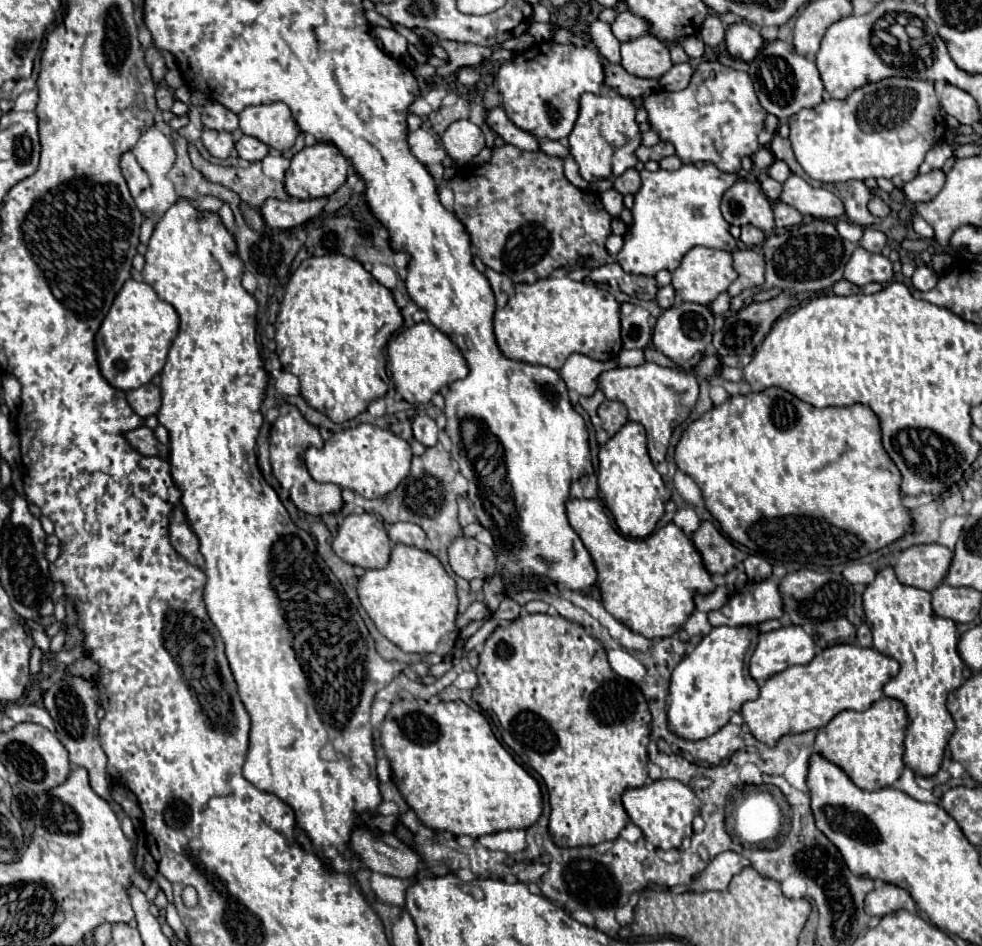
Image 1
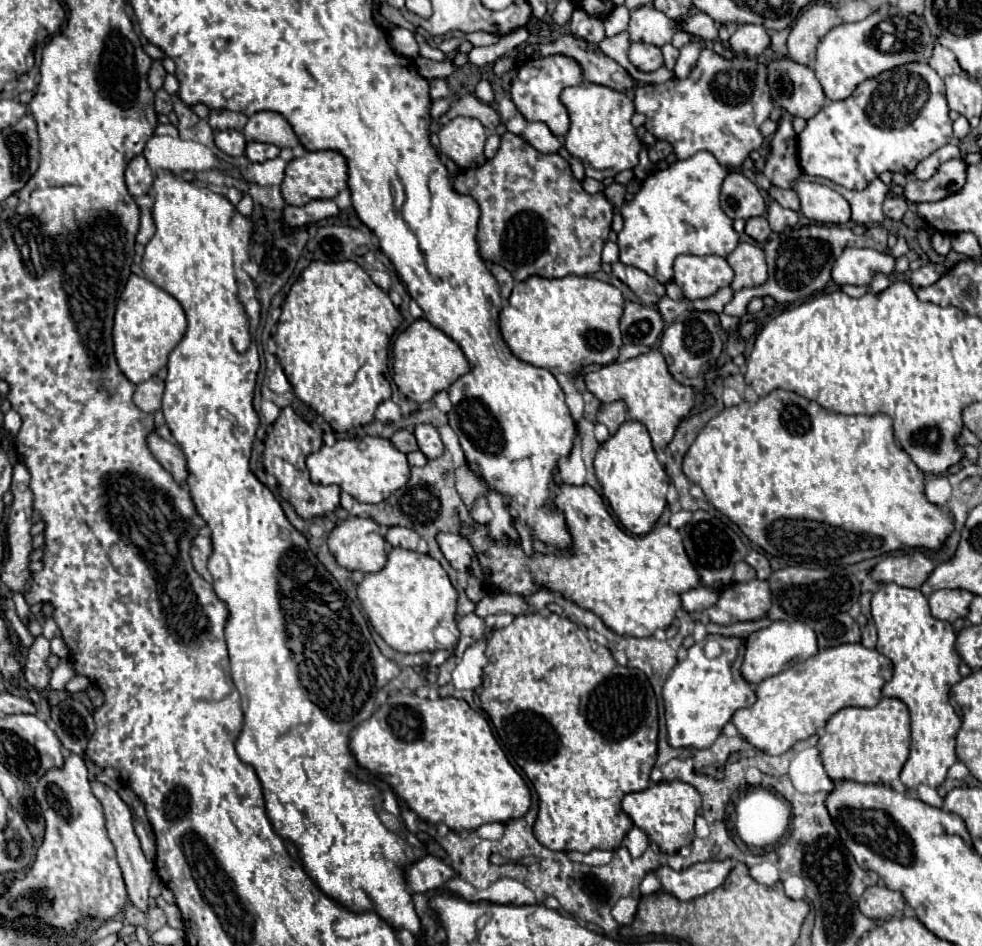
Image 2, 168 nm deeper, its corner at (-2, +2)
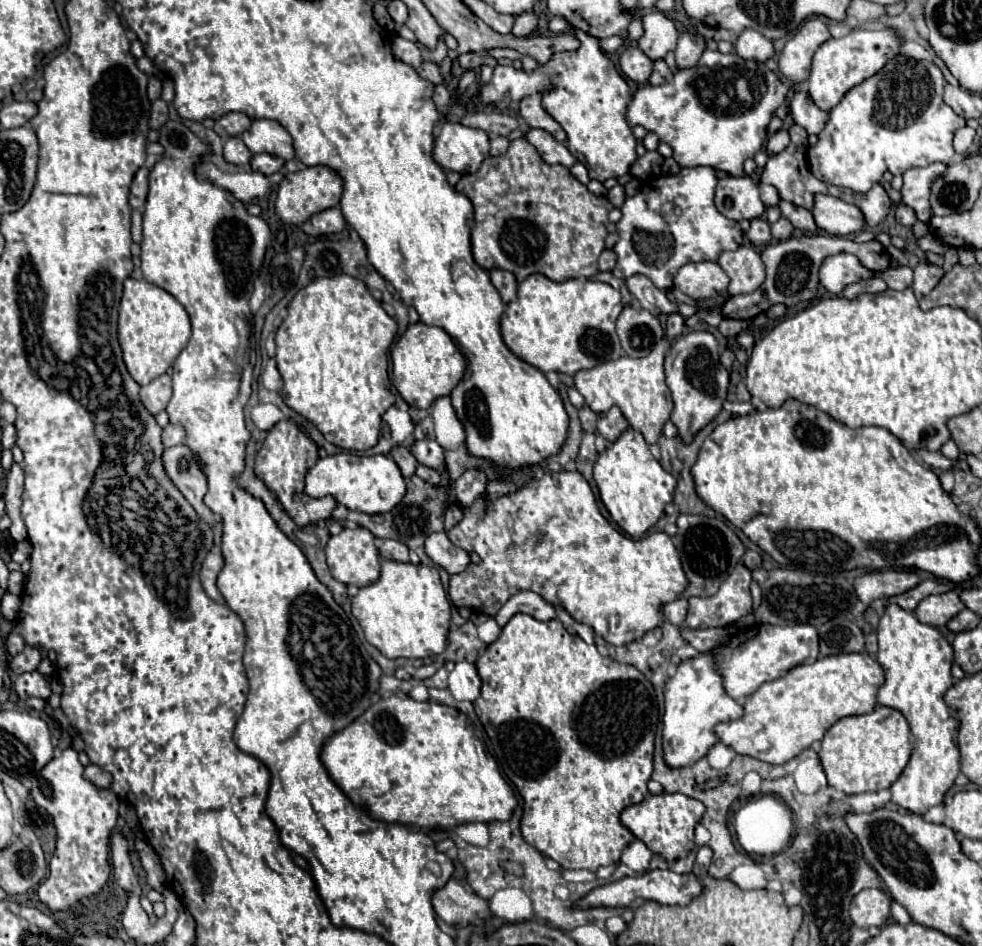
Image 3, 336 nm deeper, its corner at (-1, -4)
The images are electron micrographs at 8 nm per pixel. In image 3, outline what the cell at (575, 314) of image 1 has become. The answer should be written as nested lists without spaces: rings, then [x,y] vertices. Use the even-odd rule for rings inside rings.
[[[536,273],[518,285],[518,297],[506,305],[500,319],[502,339],[514,355],[542,373],[556,371],[576,375],[582,369],[592,369],[622,357],[614,327],[622,309],[620,291],[612,289],[608,283],[580,279],[554,283]]]

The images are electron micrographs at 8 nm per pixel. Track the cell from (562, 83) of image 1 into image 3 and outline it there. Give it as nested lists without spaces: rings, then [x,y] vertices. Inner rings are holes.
[[[536,93],[536,95],[528,95],[520,101],[520,115],[524,117],[524,121],[530,127],[538,127],[548,131],[550,135],[554,135],[554,139],[558,139],[560,143],[566,141],[566,133],[560,127],[560,123],[542,107],[542,97],[544,93]]]

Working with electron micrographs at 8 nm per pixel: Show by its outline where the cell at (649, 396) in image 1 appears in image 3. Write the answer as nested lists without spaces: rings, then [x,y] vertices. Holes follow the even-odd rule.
[[[662,339],[652,349],[652,353],[642,359],[620,357],[618,361],[608,361],[592,369],[578,371],[574,375],[576,389],[580,391],[580,395],[586,399],[586,405],[594,413],[606,413],[612,405],[618,405],[624,417],[628,419],[630,427],[640,431],[648,445],[654,445],[662,433],[664,423],[670,419],[670,413],[672,413],[672,397],[664,381],[664,355],[668,347],[670,347],[670,341]]]

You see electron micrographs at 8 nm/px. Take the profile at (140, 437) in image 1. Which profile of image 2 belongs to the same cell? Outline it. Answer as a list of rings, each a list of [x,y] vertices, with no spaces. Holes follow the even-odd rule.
[[[151,433],[149,449],[155,455],[155,459],[163,465],[163,469],[169,471],[179,485],[185,485],[189,471],[187,471],[187,459],[185,459],[185,453],[181,451],[181,447],[161,439],[157,433]]]

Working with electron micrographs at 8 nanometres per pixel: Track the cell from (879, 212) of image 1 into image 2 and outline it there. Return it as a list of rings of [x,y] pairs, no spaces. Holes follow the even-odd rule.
[[[889,195],[887,201],[883,203],[883,213],[885,213],[887,217],[895,219],[895,221],[901,221],[903,215],[905,215],[905,211],[907,211],[907,201],[905,201],[903,197],[893,197],[893,195]]]

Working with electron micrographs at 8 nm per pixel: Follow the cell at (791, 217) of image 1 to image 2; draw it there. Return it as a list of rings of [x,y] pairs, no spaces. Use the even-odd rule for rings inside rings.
[[[771,201],[769,209],[767,209],[767,219],[769,225],[775,233],[781,233],[785,227],[793,227],[799,221],[799,213],[781,207],[777,201]]]

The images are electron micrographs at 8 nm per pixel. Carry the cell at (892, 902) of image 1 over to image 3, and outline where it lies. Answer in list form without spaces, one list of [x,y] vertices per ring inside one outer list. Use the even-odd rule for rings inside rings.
[[[864,889],[850,903],[850,917],[856,927],[882,927],[890,919],[892,899],[882,889]]]

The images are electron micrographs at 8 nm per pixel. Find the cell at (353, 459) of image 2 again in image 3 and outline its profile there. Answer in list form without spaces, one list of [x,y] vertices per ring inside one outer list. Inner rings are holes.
[[[338,453],[318,459],[318,463],[306,473],[304,493],[310,497],[332,495],[338,503],[346,505],[350,511],[362,511],[368,515],[390,511],[406,493],[404,475],[398,471],[398,465],[388,455],[356,455],[356,453]]]

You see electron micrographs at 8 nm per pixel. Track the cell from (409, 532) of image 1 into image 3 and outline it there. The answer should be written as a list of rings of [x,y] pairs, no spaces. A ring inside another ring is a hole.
[[[384,539],[380,543],[380,557],[382,559],[394,559],[394,561],[402,561],[406,563],[408,561],[408,547],[400,541],[394,541],[394,539]]]

